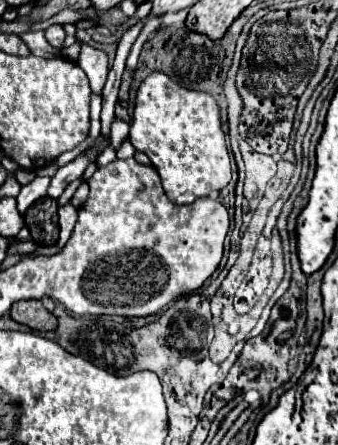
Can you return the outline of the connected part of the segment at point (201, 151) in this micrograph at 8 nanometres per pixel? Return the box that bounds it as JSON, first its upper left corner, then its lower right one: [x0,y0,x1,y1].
[128,72,232,204]

